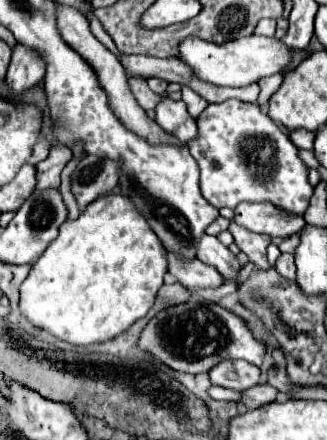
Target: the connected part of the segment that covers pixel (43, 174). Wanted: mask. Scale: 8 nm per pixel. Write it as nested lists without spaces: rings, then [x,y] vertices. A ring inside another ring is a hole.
[[[51,146],[49,156],[39,162],[37,168],[37,186],[35,190],[49,190],[59,188],[61,184],[61,170],[71,160],[71,150],[63,150],[63,146]]]

